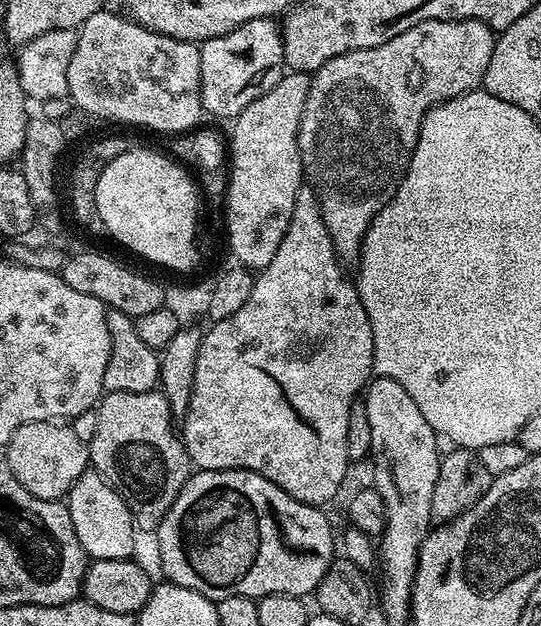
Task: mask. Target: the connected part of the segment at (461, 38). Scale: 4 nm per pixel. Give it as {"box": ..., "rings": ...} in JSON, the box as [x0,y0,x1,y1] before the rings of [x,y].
{"box":[297,19,495,265],"rings":[[[432,19],[411,25],[407,33],[399,33],[399,37],[383,41],[383,45],[331,57],[331,61],[312,72],[297,144],[304,178],[317,195],[327,233],[331,233],[333,248],[342,264],[353,265],[360,260],[361,243],[371,221],[392,201],[405,177],[425,114],[440,103],[478,90],[484,84],[494,42],[495,32],[486,23],[474,19]]]}

